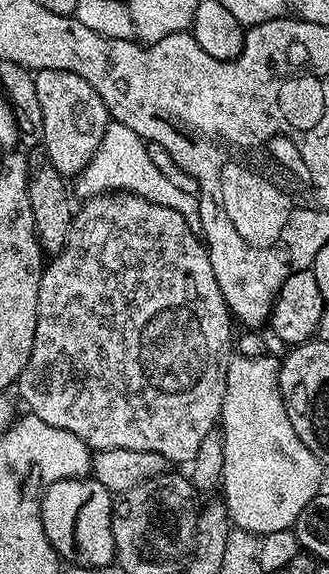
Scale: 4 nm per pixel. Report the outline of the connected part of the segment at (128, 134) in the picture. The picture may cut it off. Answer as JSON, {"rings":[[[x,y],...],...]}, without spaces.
{"rings":[[[111,120],[104,131],[104,139],[100,139],[100,147],[96,147],[96,155],[84,167],[84,171],[76,178],[76,193],[82,199],[89,199],[107,191],[129,191],[139,193],[152,203],[160,203],[164,207],[172,207],[184,215],[186,222],[195,230],[201,230],[200,215],[198,214],[198,197],[180,191],[164,175],[160,175],[156,163],[146,150],[147,142],[143,141],[132,127],[124,127],[124,123]]]}

